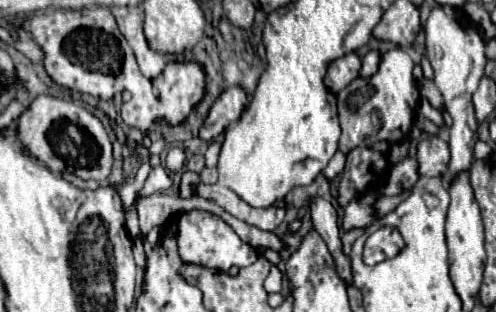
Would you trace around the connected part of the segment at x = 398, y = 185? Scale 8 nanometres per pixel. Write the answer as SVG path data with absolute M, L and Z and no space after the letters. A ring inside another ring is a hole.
M406 157L390 169L388 181L386 181L382 193L384 195L400 195L402 191L412 189L418 177L420 175L416 171L416 157Z

